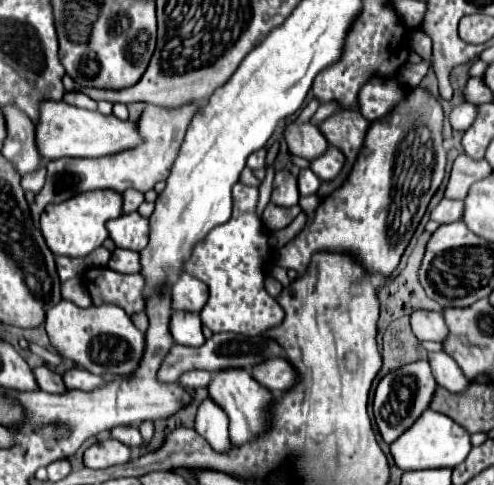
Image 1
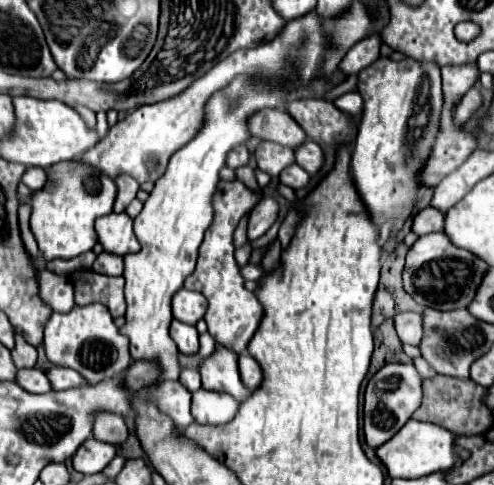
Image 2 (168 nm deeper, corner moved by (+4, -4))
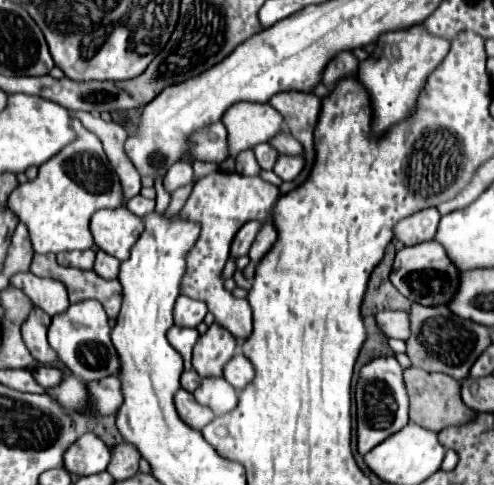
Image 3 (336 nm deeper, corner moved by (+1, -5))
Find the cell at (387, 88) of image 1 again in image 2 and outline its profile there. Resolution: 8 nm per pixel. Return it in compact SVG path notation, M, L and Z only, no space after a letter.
M357 91L345 93L339 99L335 99L333 103L335 103L337 109L341 109L341 111L345 111L345 113L357 117L357 119L363 115L363 99L361 99L361 95Z

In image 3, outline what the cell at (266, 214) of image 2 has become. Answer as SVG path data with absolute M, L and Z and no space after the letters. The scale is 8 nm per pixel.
M252 220L252 222L244 224L244 226L236 232L236 236L234 236L234 240L232 240L232 246L230 246L230 256L232 256L232 258L240 258L240 256L246 256L246 254L248 254L250 246L252 246L252 242L254 242L254 238L256 238L256 230L260 230L260 222Z

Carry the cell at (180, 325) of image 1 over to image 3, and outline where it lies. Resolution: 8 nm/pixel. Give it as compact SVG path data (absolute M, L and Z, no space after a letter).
M172 326L172 328L166 332L166 336L168 336L168 342L172 344L172 348L174 348L176 352L180 352L180 356L182 356L182 360L184 360L184 370L192 368L190 360L192 360L192 348L194 348L198 336L200 336L198 330L196 330L196 328Z

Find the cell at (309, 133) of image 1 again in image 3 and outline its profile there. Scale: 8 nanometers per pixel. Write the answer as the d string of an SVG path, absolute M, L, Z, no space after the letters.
M260 102L232 104L222 122L228 130L228 158L236 158L242 150L254 148L282 130L282 116L270 104Z

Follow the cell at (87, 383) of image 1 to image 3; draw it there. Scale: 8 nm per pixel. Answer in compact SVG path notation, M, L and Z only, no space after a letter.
M38 366L38 368L32 370L32 376L36 378L36 382L40 386L52 388L52 386L56 386L56 382L60 382L62 372L58 368L54 368L54 366Z

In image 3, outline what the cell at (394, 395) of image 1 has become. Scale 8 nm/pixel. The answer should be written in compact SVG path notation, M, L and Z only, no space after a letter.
M392 356L376 358L362 366L354 390L356 398L356 444L358 452L364 456L376 444L380 444L390 434L398 432L408 424L408 394L404 392L402 366L396 364Z

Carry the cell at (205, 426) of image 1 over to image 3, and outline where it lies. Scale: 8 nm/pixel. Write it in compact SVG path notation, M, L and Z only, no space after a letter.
M208 376L200 380L200 386L194 392L196 400L204 406L210 406L216 416L232 410L238 400L238 390L234 390L224 378Z

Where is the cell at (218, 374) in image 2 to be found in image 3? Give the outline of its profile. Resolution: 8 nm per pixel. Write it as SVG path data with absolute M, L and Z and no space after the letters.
M214 322L196 342L192 366L200 376L220 376L224 364L234 356L234 352L234 336Z

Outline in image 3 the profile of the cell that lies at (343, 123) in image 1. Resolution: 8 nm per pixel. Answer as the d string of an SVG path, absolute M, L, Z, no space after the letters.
M280 92L268 100L276 108L292 136L302 144L304 152L310 152L310 166L314 162L314 126L320 114L320 98L312 92Z

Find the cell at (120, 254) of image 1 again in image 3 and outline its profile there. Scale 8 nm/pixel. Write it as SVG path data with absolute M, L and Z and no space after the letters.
M96 252L94 272L100 274L104 280L114 280L118 276L118 268L120 268L120 262L116 258L112 258L110 254L104 254L104 252Z

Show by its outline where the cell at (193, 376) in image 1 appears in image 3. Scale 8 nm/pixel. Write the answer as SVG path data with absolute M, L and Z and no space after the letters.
M190 370L190 372L182 372L180 376L180 386L186 390L186 392L194 392L200 384L200 376L196 370Z

